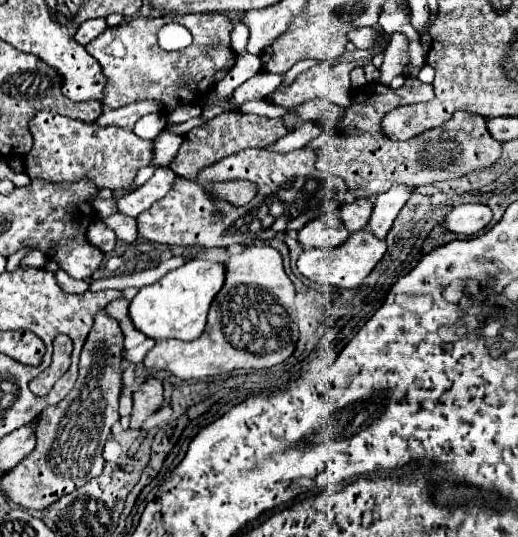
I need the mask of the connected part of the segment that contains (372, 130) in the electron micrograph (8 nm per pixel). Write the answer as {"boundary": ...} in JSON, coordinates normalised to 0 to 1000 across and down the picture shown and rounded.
{"boundary":[[[784,145],[780,164],[757,168],[741,156],[707,156],[683,168],[680,197],[668,201],[660,220],[664,242],[653,242],[625,268],[637,283],[633,320],[656,328],[672,343],[672,358],[683,369],[726,369],[741,361],[757,343],[784,343],[792,350],[834,343],[849,335],[888,331],[927,313],[950,309],[965,287],[969,268],[954,261],[938,238],[938,220],[907,216],[903,209],[880,205],[865,227],[846,238],[822,242],[811,253],[784,264],[757,264],[737,250],[737,220],[768,197],[822,190],[834,182],[834,160],[815,156],[807,145]]]}

